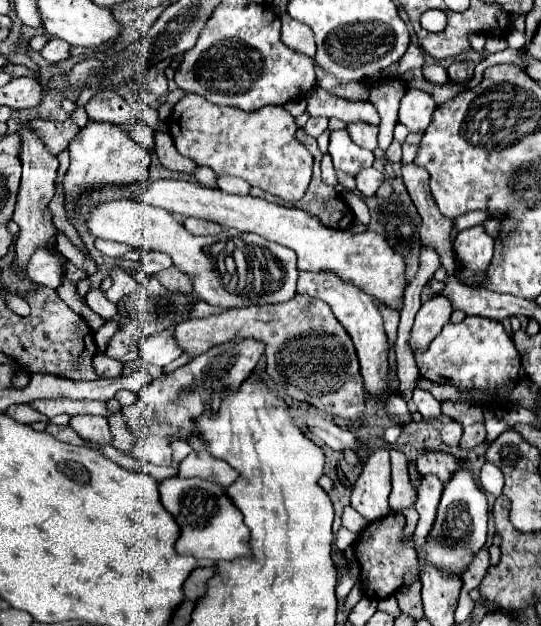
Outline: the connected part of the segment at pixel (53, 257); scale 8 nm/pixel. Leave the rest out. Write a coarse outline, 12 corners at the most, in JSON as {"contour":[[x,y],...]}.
{"contour":[[37,250],[29,260],[33,284],[57,288],[65,272],[59,252]]}

